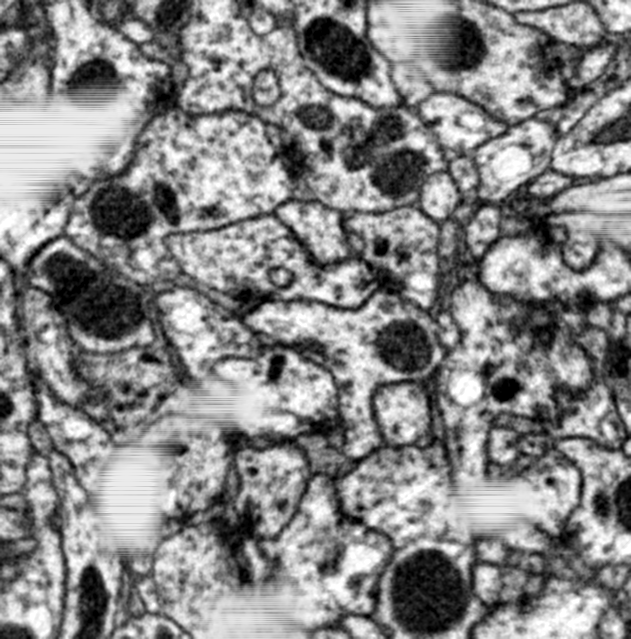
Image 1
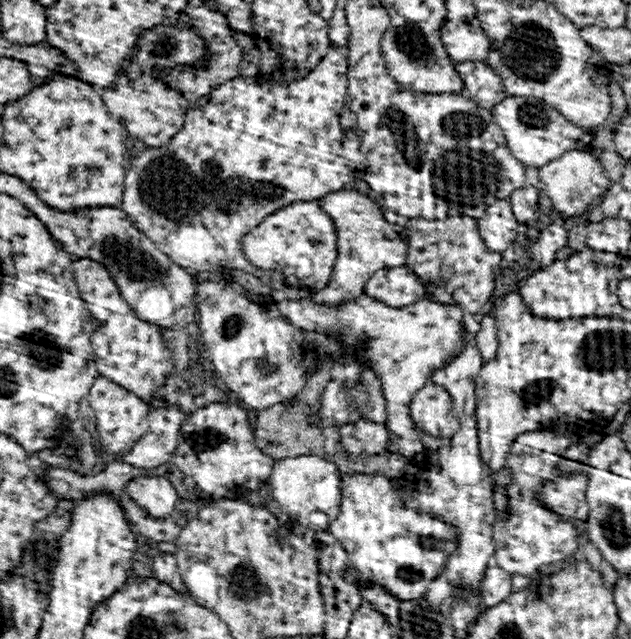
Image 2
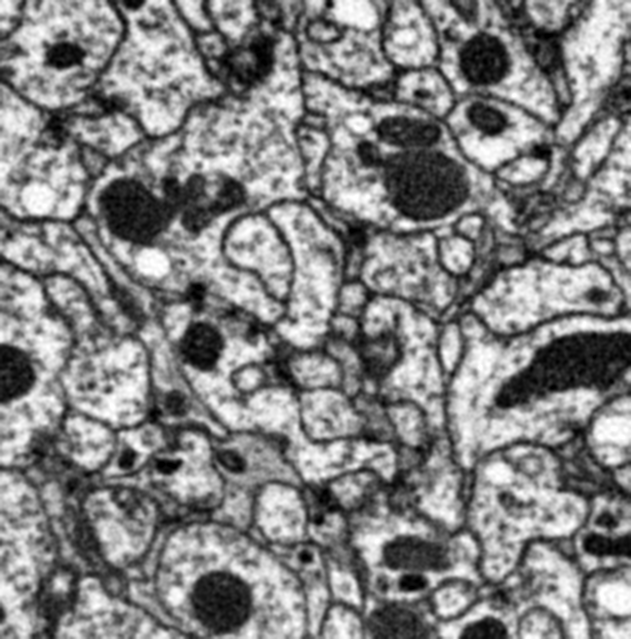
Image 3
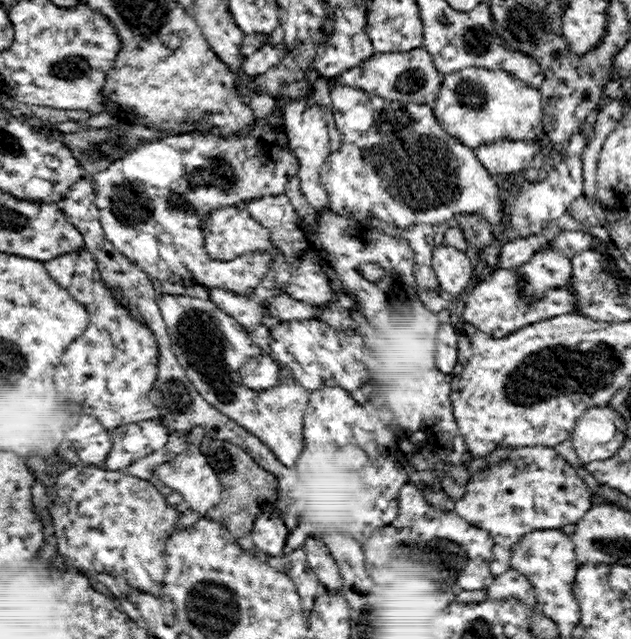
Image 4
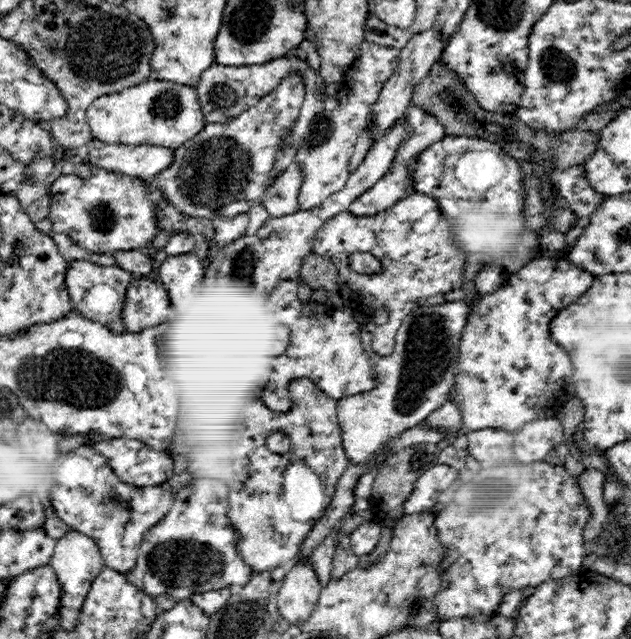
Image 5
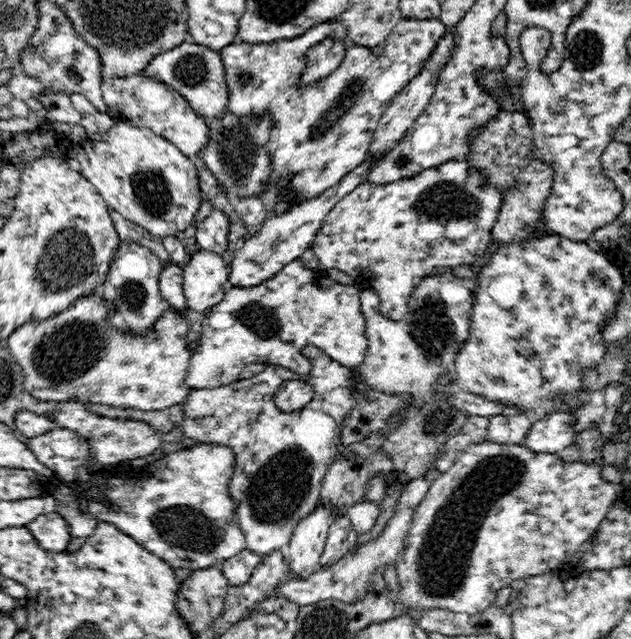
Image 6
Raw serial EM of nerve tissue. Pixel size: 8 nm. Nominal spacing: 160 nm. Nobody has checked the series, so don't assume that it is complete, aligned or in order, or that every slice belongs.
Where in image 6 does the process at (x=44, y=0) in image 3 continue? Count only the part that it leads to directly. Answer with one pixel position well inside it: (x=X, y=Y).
(x=572, y=113)

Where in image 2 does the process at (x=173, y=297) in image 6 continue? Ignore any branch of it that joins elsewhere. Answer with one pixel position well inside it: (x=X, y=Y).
(x=584, y=285)

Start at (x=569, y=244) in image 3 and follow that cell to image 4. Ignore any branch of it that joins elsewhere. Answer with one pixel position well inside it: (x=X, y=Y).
(x=549, y=269)

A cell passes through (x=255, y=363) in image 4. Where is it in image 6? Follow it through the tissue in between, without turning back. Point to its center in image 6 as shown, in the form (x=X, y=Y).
(x=267, y=323)

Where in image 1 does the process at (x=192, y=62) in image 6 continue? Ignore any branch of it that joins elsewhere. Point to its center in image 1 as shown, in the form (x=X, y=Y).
(x=462, y=127)

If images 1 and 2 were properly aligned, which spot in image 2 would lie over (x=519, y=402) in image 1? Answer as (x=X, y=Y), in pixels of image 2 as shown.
(x=547, y=407)

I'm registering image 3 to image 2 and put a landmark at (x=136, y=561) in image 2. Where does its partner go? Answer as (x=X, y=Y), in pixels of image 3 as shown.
(x=112, y=582)

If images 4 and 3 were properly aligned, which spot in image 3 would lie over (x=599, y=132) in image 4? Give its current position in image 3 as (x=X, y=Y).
(x=603, y=147)

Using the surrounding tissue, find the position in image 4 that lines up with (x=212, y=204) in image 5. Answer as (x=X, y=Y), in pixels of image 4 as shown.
(x=417, y=201)

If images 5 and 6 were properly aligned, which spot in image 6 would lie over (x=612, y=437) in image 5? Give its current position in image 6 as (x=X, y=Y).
(x=629, y=437)

